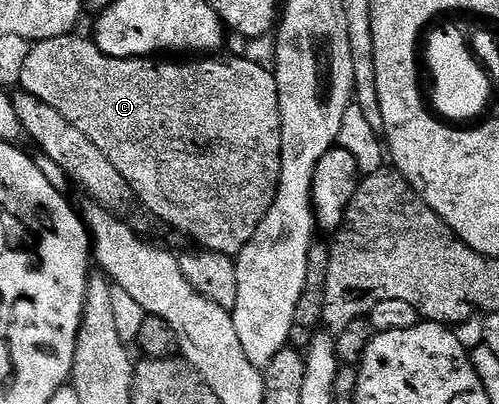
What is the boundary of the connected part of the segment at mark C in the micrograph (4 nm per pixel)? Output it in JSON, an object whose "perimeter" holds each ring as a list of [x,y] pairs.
{"perimeter":[[[73,34],[52,37],[51,39],[39,39],[31,46],[28,59],[24,62],[17,86],[21,90],[32,93],[44,101],[44,105],[52,105],[60,117],[72,121],[112,165],[116,165],[120,177],[128,181],[128,185],[134,190],[135,200],[143,203],[156,218],[170,227],[175,227],[182,235],[195,239],[199,248],[216,253],[224,253],[231,257],[237,257],[252,241],[264,213],[272,205],[278,188],[280,177],[280,161],[282,160],[282,126],[280,125],[280,97],[276,89],[276,77],[269,66],[261,67],[250,59],[214,59],[218,57],[198,57],[195,63],[161,63],[158,57],[144,59],[117,59],[108,57],[89,38],[74,39]]]}

